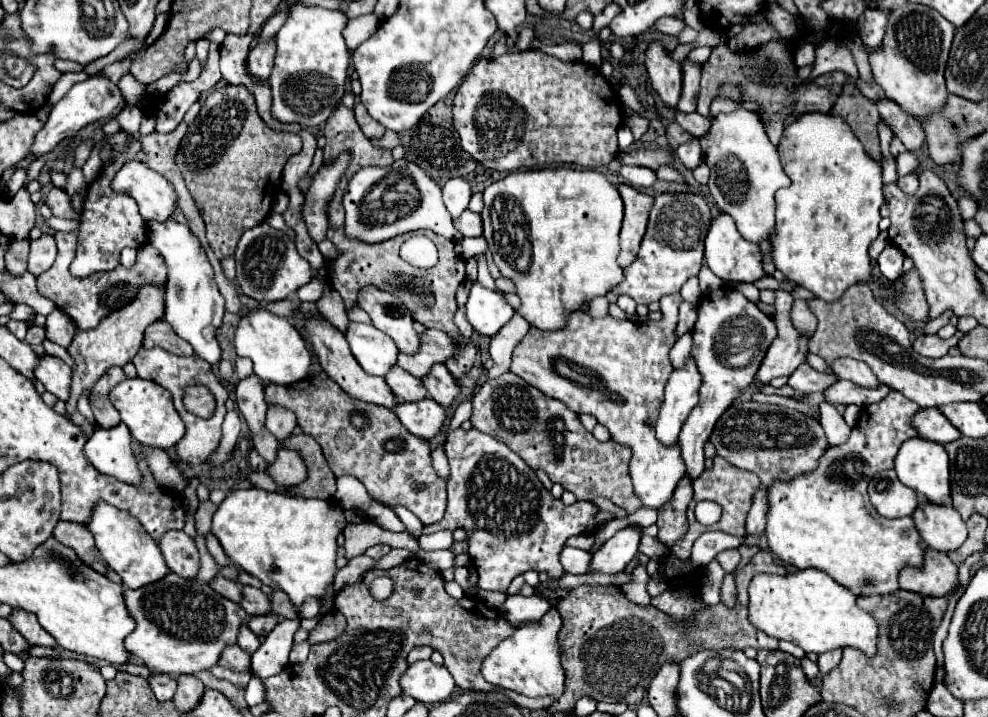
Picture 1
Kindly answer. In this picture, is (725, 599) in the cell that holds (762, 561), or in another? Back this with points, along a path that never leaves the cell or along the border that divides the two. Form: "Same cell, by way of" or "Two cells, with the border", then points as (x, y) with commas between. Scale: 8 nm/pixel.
Two cells, with the border (736, 575), (735, 584), (737, 585), (739, 603)

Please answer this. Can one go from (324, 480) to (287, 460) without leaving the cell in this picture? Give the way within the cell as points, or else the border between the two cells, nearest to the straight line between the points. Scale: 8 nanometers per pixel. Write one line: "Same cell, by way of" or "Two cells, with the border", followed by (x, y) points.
Two cells, with the border (281, 447), (297, 450), (305, 461), (308, 470), (307, 479), (303, 483), (300, 483), (298, 486), (291, 486)

